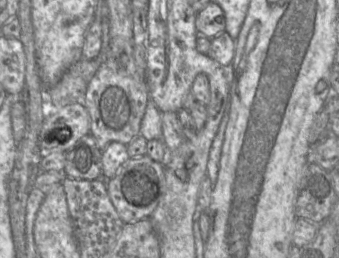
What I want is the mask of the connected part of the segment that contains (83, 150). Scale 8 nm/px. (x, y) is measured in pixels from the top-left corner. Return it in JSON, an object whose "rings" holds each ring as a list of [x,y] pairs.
{"rings":[[[90,133],[80,138],[66,152],[64,172],[67,177],[96,180],[102,176],[102,151]]]}

